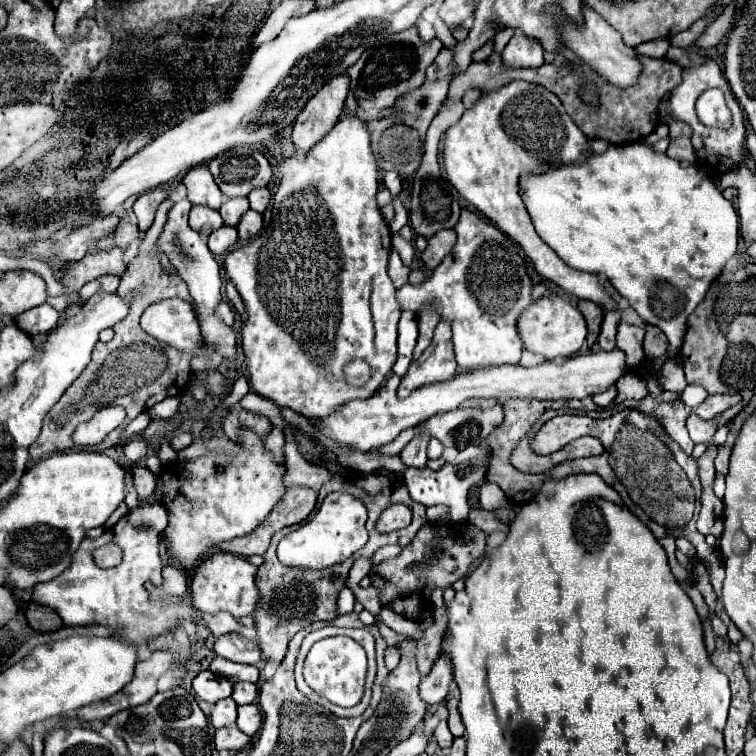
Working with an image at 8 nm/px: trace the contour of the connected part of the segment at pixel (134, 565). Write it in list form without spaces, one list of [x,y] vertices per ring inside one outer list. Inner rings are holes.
[[[139,504],[139,510],[131,510],[127,512],[113,528],[105,530],[99,538],[85,538],[81,542],[81,546],[77,548],[75,556],[73,556],[73,562],[71,566],[57,578],[49,580],[49,582],[43,582],[43,584],[37,584],[33,588],[33,600],[39,602],[39,604],[45,604],[45,606],[51,606],[53,610],[59,612],[59,616],[63,618],[65,624],[69,626],[89,626],[89,624],[103,624],[103,626],[115,626],[119,628],[119,632],[115,636],[123,638],[123,640],[129,640],[133,644],[139,644],[141,640],[149,640],[149,638],[155,638],[159,636],[161,632],[165,630],[171,630],[175,628],[179,622],[189,622],[193,618],[193,606],[191,606],[191,600],[185,598],[185,596],[165,596],[161,598],[159,602],[149,602],[149,588],[147,586],[159,586],[161,584],[161,556],[159,556],[159,534],[165,530],[167,526],[167,512],[161,504]],[[137,522],[145,522],[149,524],[147,530],[135,530],[135,524]],[[103,544],[117,544],[121,546],[123,550],[123,562],[115,568],[109,568],[109,570],[103,570],[103,568],[97,568],[95,562],[93,562],[93,550],[103,546]]]

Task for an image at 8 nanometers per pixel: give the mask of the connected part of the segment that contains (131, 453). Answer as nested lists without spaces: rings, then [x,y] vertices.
[[[141,439],[129,442],[123,448],[123,452],[130,463],[138,463],[147,453],[147,445]]]

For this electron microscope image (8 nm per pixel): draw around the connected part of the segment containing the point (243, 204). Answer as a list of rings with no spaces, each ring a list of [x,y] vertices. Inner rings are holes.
[[[229,198],[227,202],[221,204],[219,208],[219,214],[223,218],[225,224],[229,226],[235,226],[239,222],[239,218],[249,210],[249,202],[247,198]]]

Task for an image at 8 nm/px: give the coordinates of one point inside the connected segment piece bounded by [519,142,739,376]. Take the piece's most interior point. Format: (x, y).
(662, 234)

